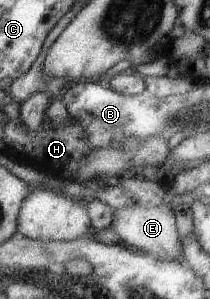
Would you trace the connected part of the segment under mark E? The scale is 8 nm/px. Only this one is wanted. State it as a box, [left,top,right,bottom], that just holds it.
[112,205,183,262]

